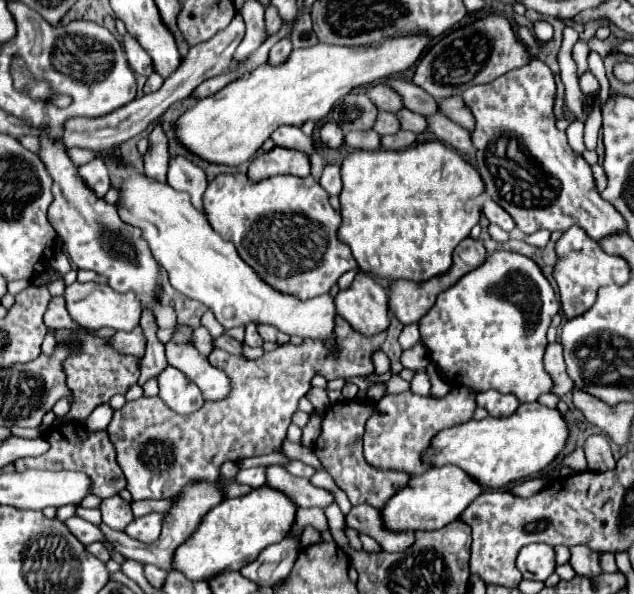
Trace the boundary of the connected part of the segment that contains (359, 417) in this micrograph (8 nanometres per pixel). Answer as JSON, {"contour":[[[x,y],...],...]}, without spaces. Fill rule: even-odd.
{"contour":[[[342,401],[330,405],[328,411],[322,415],[322,433],[314,445],[314,453],[322,461],[326,471],[332,475],[334,483],[348,495],[352,505],[368,503],[374,509],[384,509],[388,497],[392,497],[392,493],[398,493],[408,483],[410,477],[398,471],[378,471],[364,461],[362,435],[364,435],[364,423],[372,415],[372,411],[374,411],[372,401],[366,403]]]}

